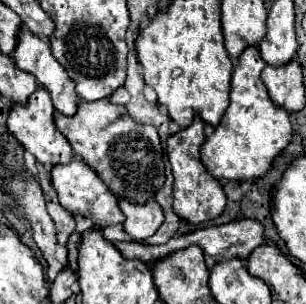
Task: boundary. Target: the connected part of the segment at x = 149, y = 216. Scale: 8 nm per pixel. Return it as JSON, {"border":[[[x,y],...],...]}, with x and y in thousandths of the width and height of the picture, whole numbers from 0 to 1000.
{"border":[[[392,661],[392,688],[412,707],[405,760],[438,793],[471,793],[497,780],[536,727],[536,701],[510,661],[484,661],[484,674],[431,674],[418,661]]]}

